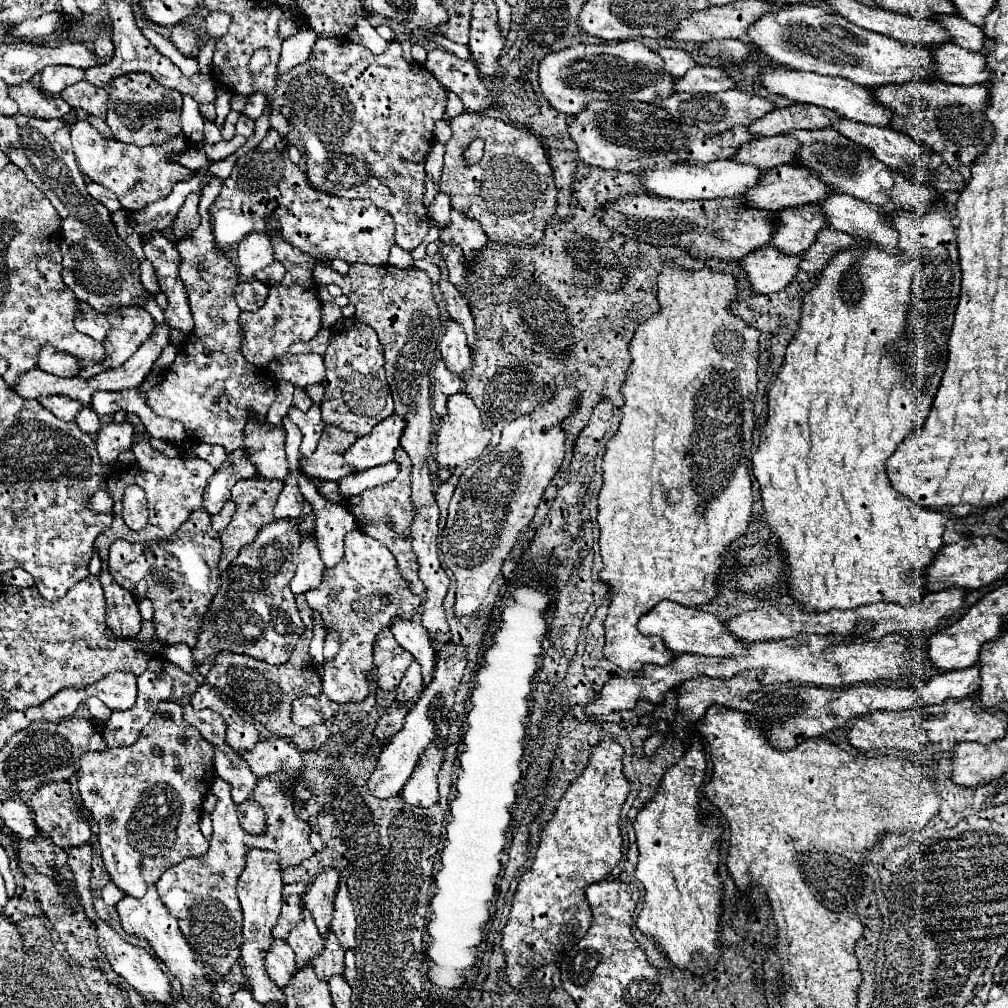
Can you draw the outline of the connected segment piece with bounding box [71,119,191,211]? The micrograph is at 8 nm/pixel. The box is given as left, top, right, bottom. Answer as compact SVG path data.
M77 119L71 127L71 139L73 139L75 159L77 159L77 165L83 171L83 175L87 175L91 181L111 189L117 195L117 199L121 201L125 211L139 211L145 205L163 199L165 195L171 193L175 183L187 179L191 175L189 169L169 161L169 155L187 149L185 135L177 135L177 139L171 139L163 147L133 147L133 145L127 145L127 143L121 143L115 139L105 139L85 119Z

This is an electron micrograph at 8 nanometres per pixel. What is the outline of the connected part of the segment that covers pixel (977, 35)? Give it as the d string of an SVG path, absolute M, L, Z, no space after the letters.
M941 15L935 19L953 35L953 43L957 43L969 51L981 51L983 49L985 33L981 27L967 23L959 15Z

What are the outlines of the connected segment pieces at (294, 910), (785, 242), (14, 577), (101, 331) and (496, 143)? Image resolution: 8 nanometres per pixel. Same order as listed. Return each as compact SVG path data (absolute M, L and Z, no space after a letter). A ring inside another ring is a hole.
M291 895L283 901L283 909L281 909L281 915L279 915L279 921L273 929L273 937L275 939L287 939L289 937L289 931L293 927L297 927L297 923L301 921L301 913L303 913L303 897L301 895Z
M801 205L789 207L773 213L777 217L777 227L769 245L777 247L787 255L805 253L817 239L817 233L829 227L821 205Z
M13 569L5 575L1 575L1 583L3 585L13 585L13 587L33 587L35 585L33 577L27 571L21 571L21 569Z
M79 303L79 311L83 313L83 317L77 317L75 319L75 327L79 333L85 333L97 341L105 341L105 335L109 329L105 329L105 317L99 317L99 315L93 315L89 313L89 307L87 303Z
M461 113L449 121L449 127L453 135L447 141L439 185L441 191L449 195L451 207L469 219L479 221L493 245L535 247L541 243L543 231L557 207L553 171L541 141L525 127L511 127L481 113ZM475 137L485 141L485 155L481 163L473 167L461 167L461 147L465 147L465 143Z

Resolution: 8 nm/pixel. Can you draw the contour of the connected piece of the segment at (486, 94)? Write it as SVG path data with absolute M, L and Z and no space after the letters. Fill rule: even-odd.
M435 49L427 53L425 67L453 93L457 93L465 105L465 111L481 111L493 103L491 89L479 77L479 71L471 59L459 59L457 55Z

